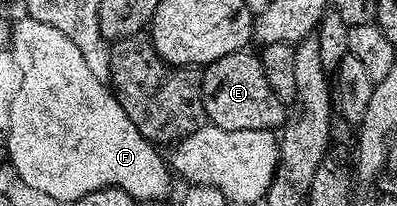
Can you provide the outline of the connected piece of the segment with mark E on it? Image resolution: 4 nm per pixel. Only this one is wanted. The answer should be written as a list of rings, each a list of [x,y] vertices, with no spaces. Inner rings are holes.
[[[250,49],[228,53],[205,64],[201,76],[202,107],[213,126],[229,131],[269,131],[287,122],[288,111],[274,92],[275,84],[268,81],[261,58]]]

